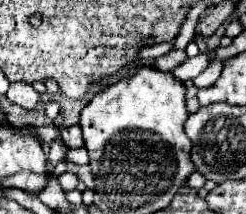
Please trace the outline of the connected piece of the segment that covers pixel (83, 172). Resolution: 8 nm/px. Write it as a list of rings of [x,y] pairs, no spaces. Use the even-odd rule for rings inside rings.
[[[64,158],[67,171],[74,172],[78,175],[78,178],[83,182],[88,189],[95,190],[95,182],[89,165],[77,165],[67,161]]]

